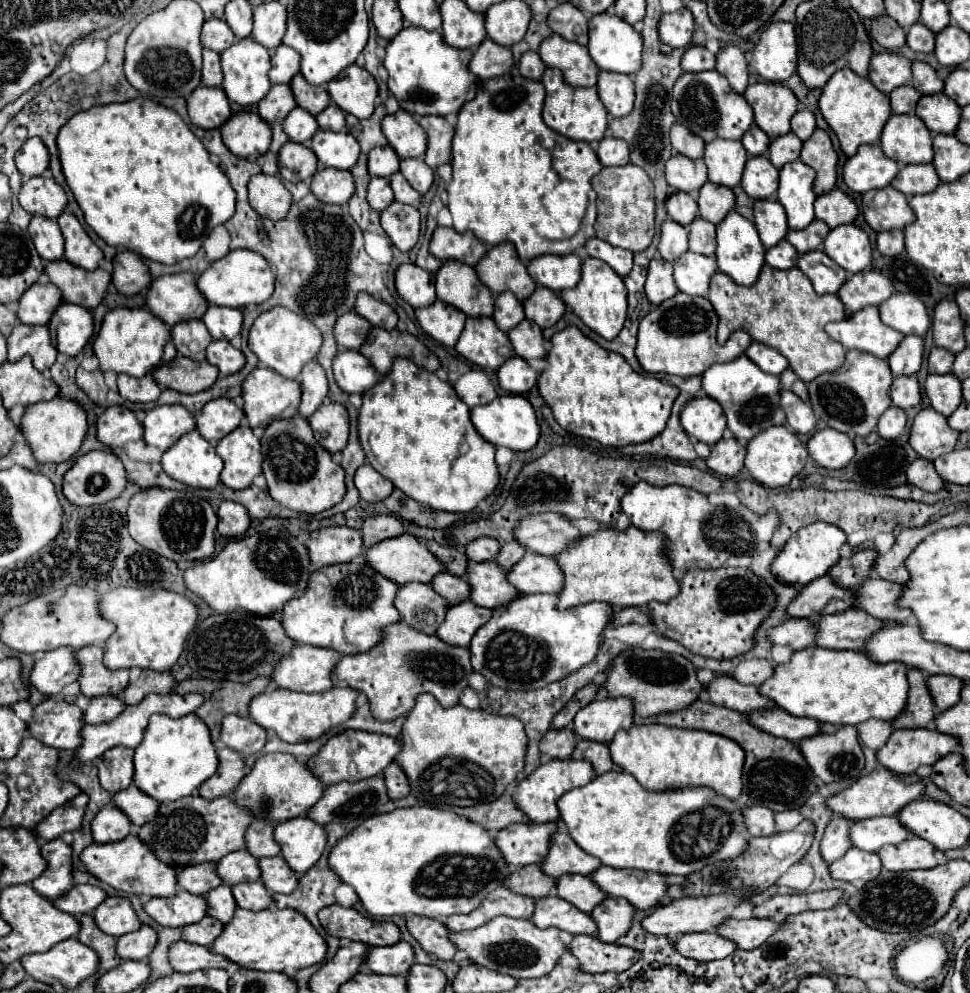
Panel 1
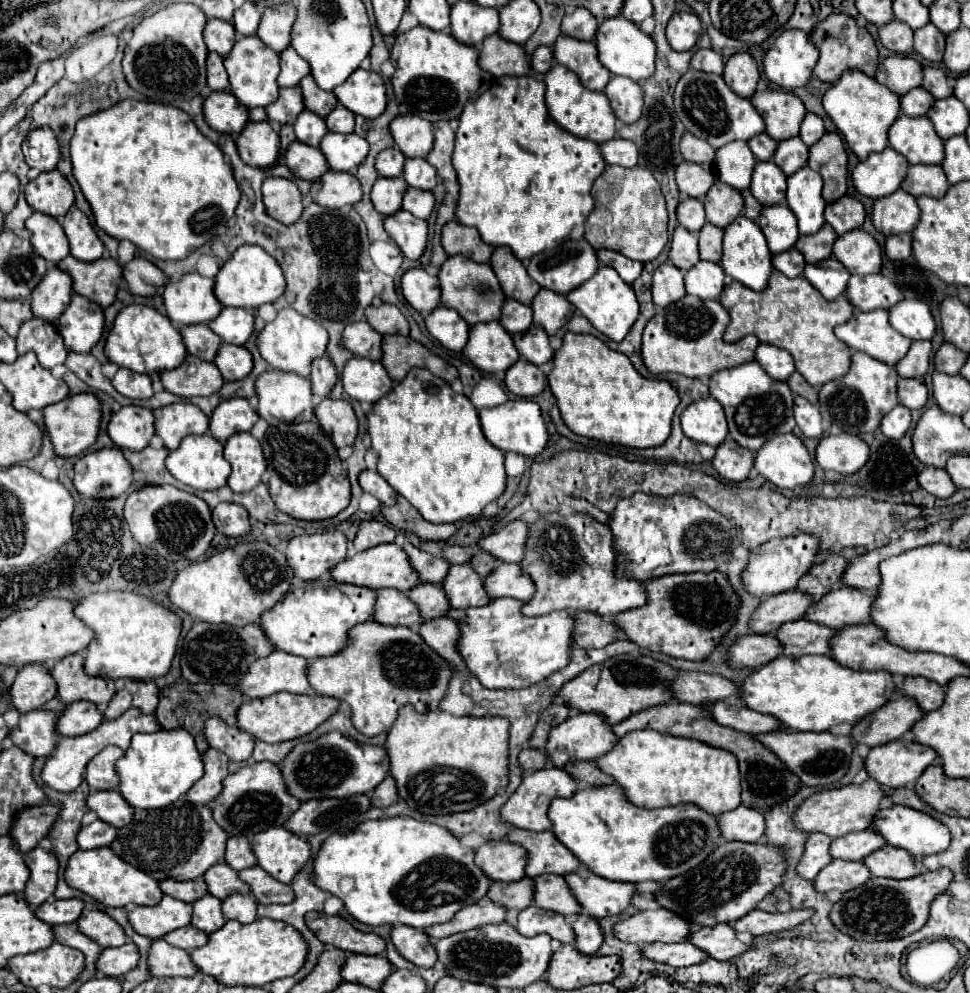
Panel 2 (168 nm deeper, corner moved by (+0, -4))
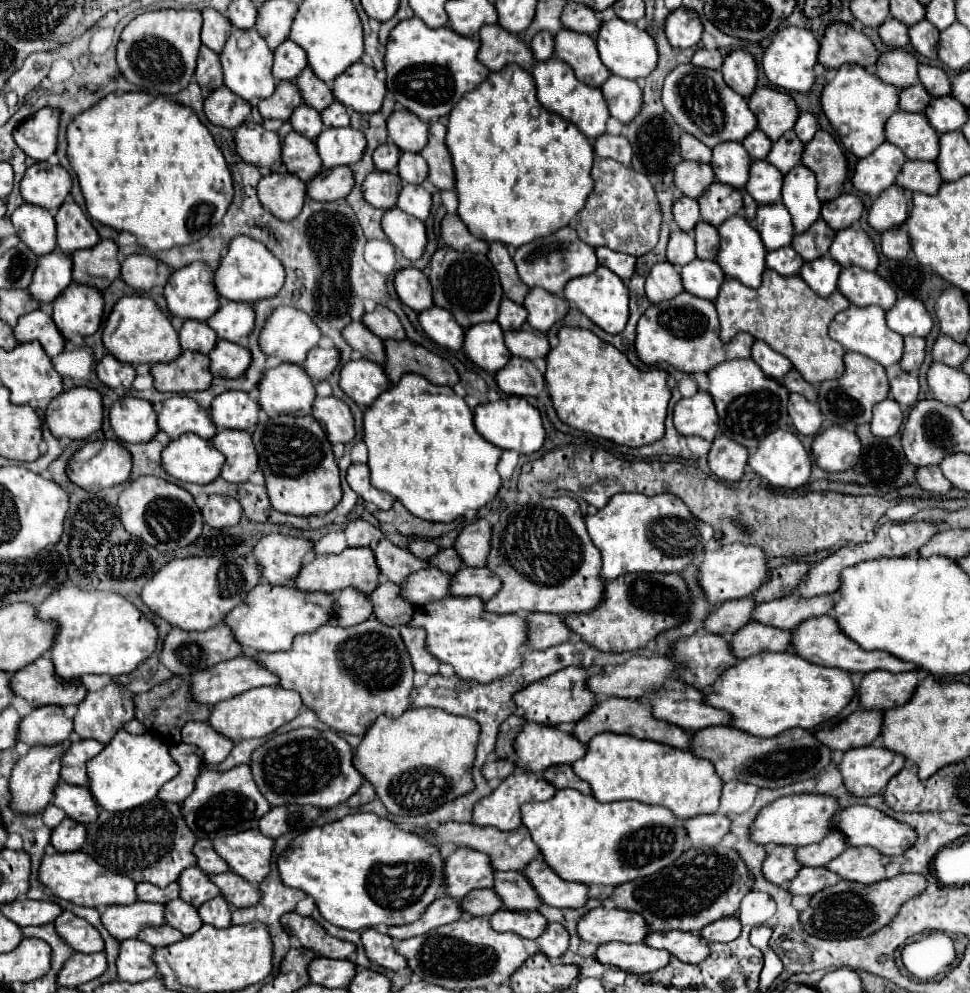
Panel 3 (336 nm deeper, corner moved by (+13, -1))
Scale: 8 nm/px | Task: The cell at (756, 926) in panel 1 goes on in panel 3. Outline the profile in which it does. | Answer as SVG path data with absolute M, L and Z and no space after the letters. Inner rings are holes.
M681 931L649 933L643 943L653 949L665 949L683 963L699 963L709 955L707 943L693 933L681 933Z

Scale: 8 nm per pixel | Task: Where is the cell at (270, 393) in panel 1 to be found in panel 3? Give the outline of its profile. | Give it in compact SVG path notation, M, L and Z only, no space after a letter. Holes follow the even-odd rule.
M281 363L275 369L267 369L261 383L259 383L259 403L263 407L263 411L269 417L277 417L277 415L309 415L311 413L311 405L315 401L315 387L313 381L309 379L309 375L305 373L305 369L301 365L293 365L293 363Z

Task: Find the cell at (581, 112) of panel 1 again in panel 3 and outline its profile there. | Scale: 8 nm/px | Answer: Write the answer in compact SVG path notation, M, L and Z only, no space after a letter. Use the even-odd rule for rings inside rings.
M551 57L549 61L539 61L533 67L533 79L535 79L535 85L537 85L537 99L547 111L553 111L553 113L561 115L563 119L571 121L589 139L595 139L597 135L605 133L609 109L607 109L607 103L603 99L601 89L581 83L575 77L573 69L569 65L565 65L565 61L555 59L555 57Z

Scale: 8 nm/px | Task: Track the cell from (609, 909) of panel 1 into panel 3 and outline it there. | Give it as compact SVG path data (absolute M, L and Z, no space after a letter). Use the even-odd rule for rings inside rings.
M549 923L543 931L543 935L539 935L535 939L535 943L539 947L539 953L547 955L549 959L557 959L567 951L569 935L565 933L565 929L561 929L559 923Z

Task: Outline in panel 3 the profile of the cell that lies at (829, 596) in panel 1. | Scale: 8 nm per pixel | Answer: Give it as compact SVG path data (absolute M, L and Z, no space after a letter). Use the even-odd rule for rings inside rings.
M751 597L725 601L707 615L703 629L729 639L737 629L741 629L743 625L747 625L751 621L753 607L755 607L755 603Z

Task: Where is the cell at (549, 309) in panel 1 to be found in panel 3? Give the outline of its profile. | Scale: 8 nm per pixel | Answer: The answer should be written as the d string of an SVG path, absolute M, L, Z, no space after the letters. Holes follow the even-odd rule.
M533 287L525 299L525 309L529 311L527 323L537 331L549 331L549 327L561 321L569 311L569 301L561 295L547 293L545 289Z

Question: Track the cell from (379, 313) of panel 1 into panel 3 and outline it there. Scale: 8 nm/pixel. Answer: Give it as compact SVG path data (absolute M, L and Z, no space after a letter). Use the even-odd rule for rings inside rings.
M377 305L375 311L365 313L363 323L365 323L377 337L381 337L383 341L387 341L387 339L401 341L401 339L405 339L405 329L403 329L399 317L397 317L391 309L387 309L385 305Z

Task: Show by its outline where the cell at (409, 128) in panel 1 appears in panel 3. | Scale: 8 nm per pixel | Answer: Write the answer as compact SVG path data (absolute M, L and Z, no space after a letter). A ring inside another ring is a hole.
M401 109L393 111L393 115L387 121L389 139L401 149L401 151L421 151L427 145L427 131L429 125L423 123L415 113Z

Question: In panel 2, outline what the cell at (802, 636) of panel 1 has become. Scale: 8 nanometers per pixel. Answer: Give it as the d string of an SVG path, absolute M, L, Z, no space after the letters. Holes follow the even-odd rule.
M748 634L730 648L730 664L734 668L760 668L782 654L782 644L772 634Z

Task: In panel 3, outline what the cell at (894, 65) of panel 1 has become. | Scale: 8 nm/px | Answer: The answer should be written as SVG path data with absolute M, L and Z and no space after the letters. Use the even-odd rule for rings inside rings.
M893 49L879 57L877 77L881 77L881 81L895 85L899 89L905 89L919 82L917 67L919 61L911 53L903 49Z

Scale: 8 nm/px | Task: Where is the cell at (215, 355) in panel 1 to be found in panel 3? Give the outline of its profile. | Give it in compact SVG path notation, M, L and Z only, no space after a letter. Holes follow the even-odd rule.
M217 341L209 357L211 357L211 373L215 377L225 379L241 377L251 365L251 351L231 341Z

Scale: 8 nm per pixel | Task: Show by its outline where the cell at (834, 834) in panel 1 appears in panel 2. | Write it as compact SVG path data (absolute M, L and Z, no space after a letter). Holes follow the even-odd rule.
M810 834L806 842L806 852L798 864L798 874L806 880L814 880L822 868L826 868L832 858L830 858L830 842L832 838L826 834Z

